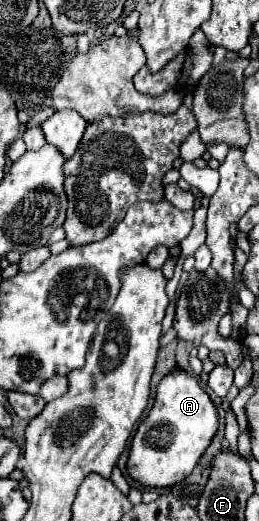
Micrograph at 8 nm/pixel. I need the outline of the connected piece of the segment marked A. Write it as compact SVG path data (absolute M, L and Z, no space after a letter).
M182 369L168 373L156 389L154 405L140 423L128 459L128 473L146 487L170 487L184 481L218 431L218 411L198 379Z

